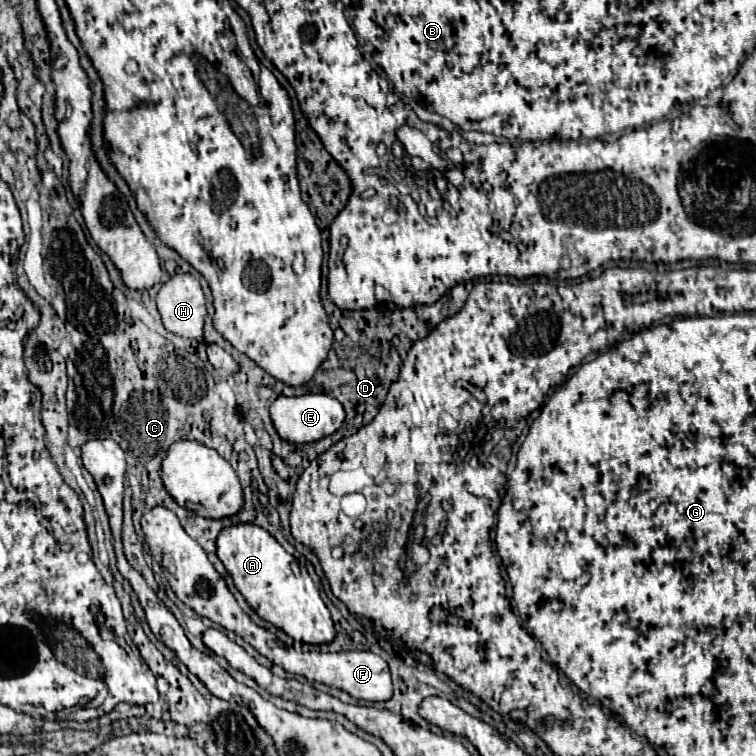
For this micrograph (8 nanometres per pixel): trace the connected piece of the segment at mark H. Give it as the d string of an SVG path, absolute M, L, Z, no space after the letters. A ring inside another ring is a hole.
M192 274L172 276L162 284L156 302L166 330L192 340L203 338L206 300Z

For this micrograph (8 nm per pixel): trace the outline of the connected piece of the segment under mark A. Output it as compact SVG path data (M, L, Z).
M234 524L222 528L216 546L216 554L232 576L238 592L260 618L284 630L298 642L324 644L334 640L334 622L316 584L310 576L302 576L296 558L290 556L272 534L254 524Z

